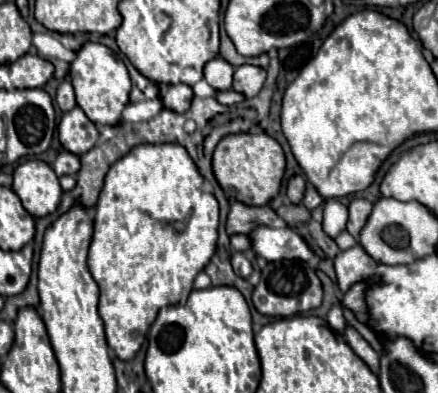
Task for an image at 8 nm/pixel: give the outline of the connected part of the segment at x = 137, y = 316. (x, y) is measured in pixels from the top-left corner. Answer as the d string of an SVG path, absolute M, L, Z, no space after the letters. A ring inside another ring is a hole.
M162 143L162 147L154 147L154 145L136 145L128 155L124 155L122 159L118 159L110 171L104 177L104 187L98 195L98 203L96 203L96 213L94 213L94 235L92 235L92 243L90 243L90 253L88 253L88 269L94 277L94 281L98 283L100 296L98 303L98 313L104 321L106 327L106 341L110 345L110 349L116 353L118 359L132 359L140 345L146 339L146 333L152 325L152 321L156 319L156 313L166 307L166 305L184 305L190 291L192 291L192 283L194 277L208 265L210 257L216 251L216 244L218 239L218 226L219 226L219 203L214 199L212 193L206 193L202 189L204 179L202 175L198 175L198 169L194 167L194 161L190 159L188 151L184 147L174 147L172 143Z

